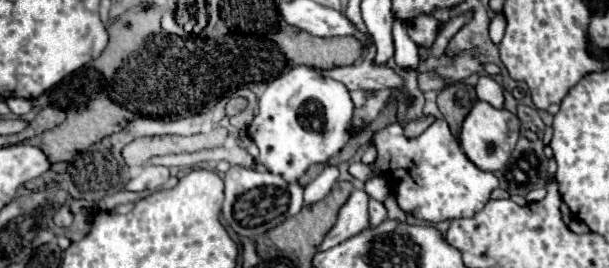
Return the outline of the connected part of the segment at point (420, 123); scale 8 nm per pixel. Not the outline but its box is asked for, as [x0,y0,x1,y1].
[404,116,434,136]

